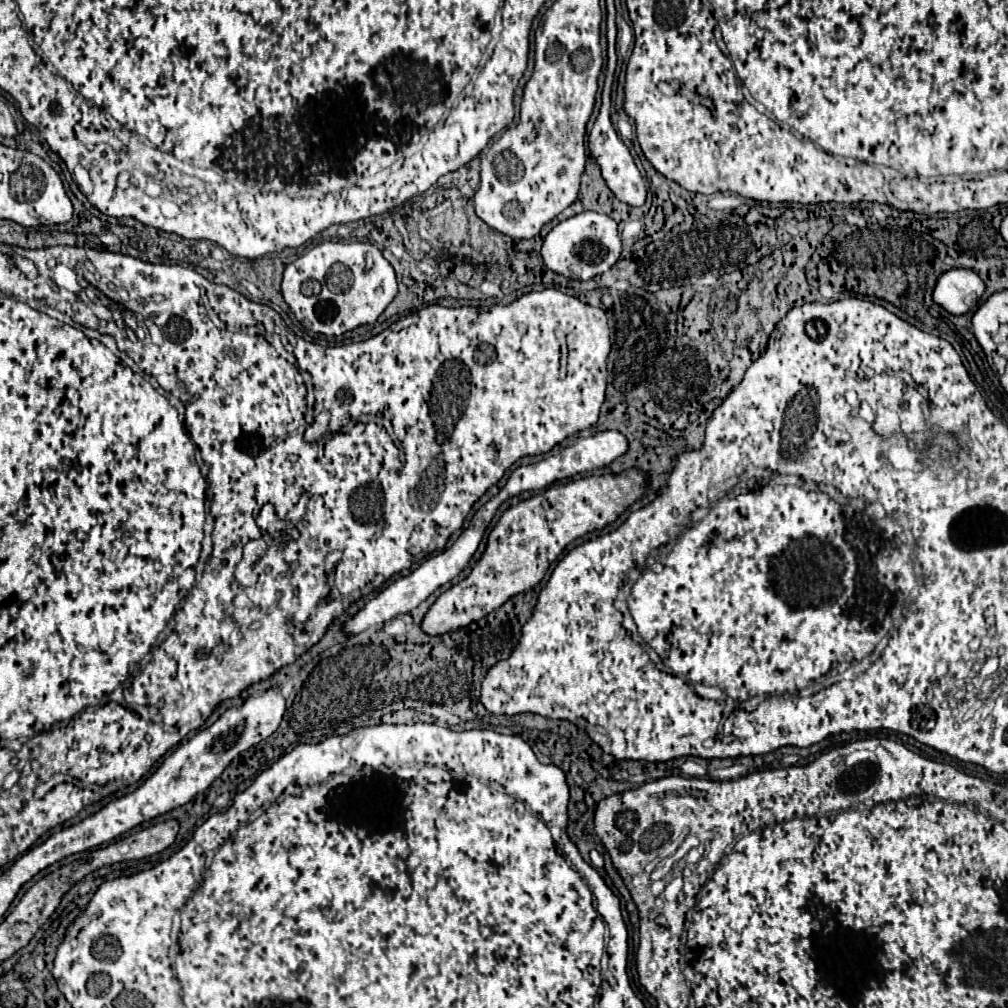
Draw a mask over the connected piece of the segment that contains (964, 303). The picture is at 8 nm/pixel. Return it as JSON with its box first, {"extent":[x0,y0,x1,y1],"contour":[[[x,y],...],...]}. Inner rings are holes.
{"extent":[934,270,984,314],"contour":[[[948,270],[938,278],[934,288],[934,302],[950,314],[966,314],[976,306],[984,294],[982,278],[972,270]]]}

